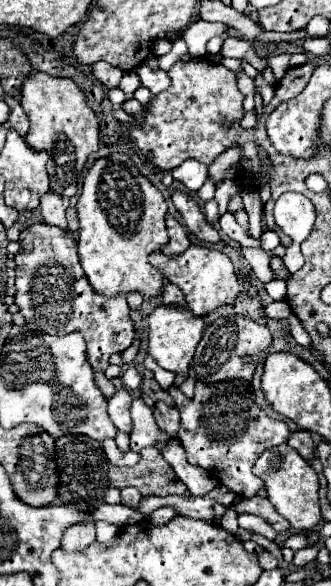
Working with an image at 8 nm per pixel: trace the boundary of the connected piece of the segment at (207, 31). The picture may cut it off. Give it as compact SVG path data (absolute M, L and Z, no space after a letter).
M198 20L198 22L192 22L188 24L188 28L180 34L172 34L170 40L178 40L178 38L184 38L186 44L188 44L188 54L192 58L202 58L206 54L206 42L212 38L212 36L220 36L228 30L230 26L226 24L210 24L210 22L204 22L204 20Z

